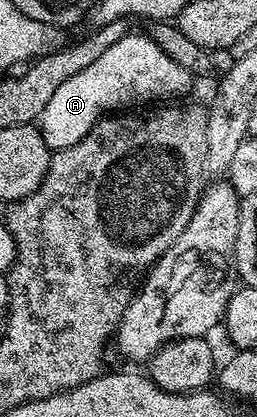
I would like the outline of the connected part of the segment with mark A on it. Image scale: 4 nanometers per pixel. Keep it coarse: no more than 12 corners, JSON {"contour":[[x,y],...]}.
{"contour":[[128,34],[66,78],[37,127],[81,142],[134,104],[193,77],[150,35]]}

